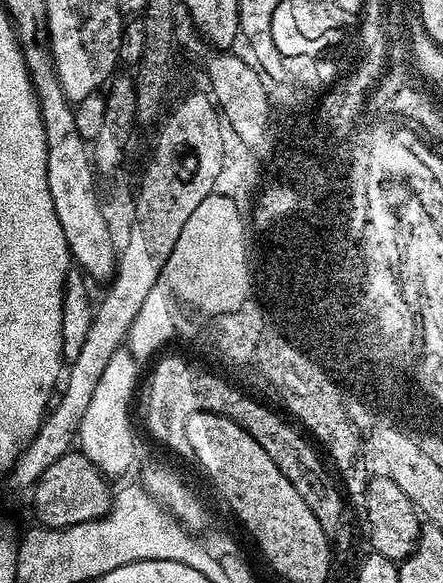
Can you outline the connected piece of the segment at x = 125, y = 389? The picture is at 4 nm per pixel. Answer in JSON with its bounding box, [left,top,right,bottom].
[77,346,140,479]

